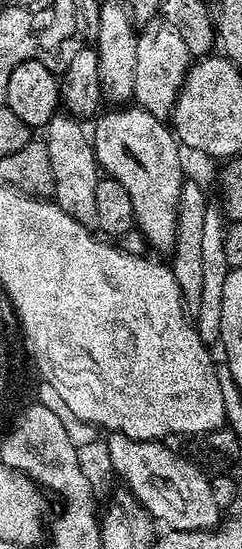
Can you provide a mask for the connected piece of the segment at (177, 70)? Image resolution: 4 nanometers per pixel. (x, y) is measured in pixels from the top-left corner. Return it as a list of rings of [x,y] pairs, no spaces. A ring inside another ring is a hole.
[[[156,16],[138,31],[137,84],[134,101],[153,116],[167,120],[172,117],[175,103],[183,93],[187,72],[193,65],[193,56],[181,40],[181,32],[173,28],[162,16]]]

